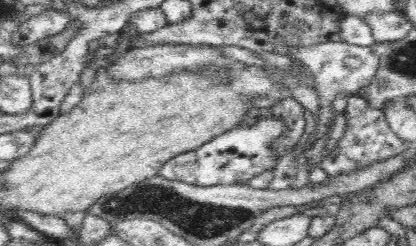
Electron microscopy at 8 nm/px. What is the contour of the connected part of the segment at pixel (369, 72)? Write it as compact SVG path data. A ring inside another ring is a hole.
M328 41L328 43L318 43L310 47L293 47L284 45L286 55L292 59L299 60L310 69L311 75L315 78L315 91L319 99L319 112L317 118L317 132L315 139L322 139L328 133L328 125L334 121L335 113L329 109L336 97L341 97L344 93L358 93L362 87L370 85L374 79L380 56L370 48L370 46L354 45L348 42Z

